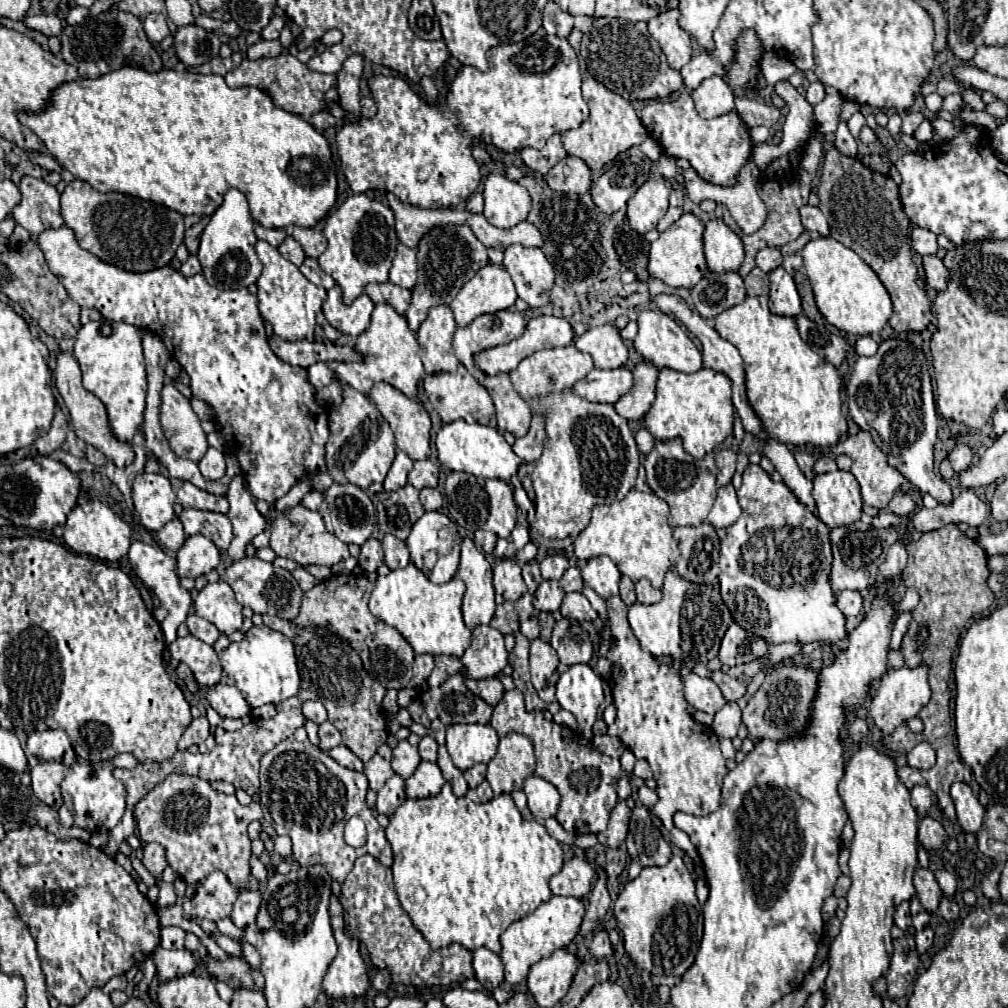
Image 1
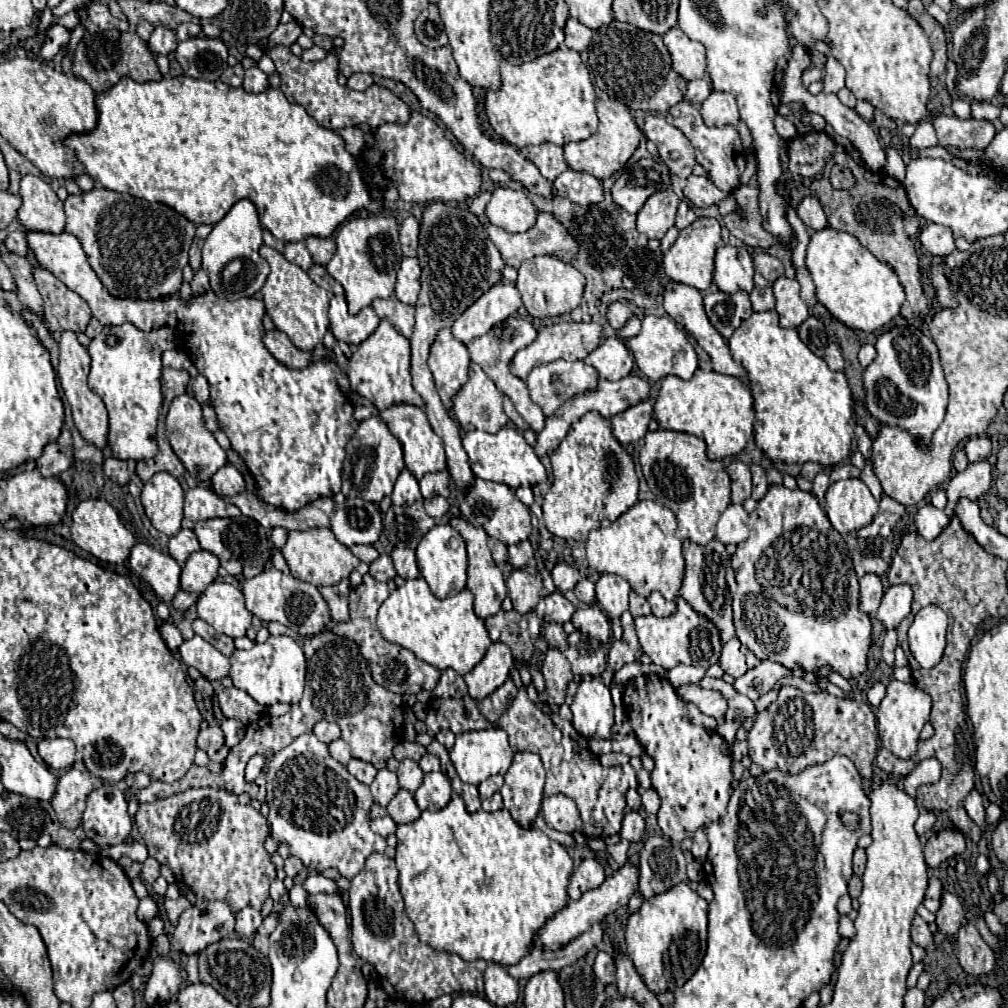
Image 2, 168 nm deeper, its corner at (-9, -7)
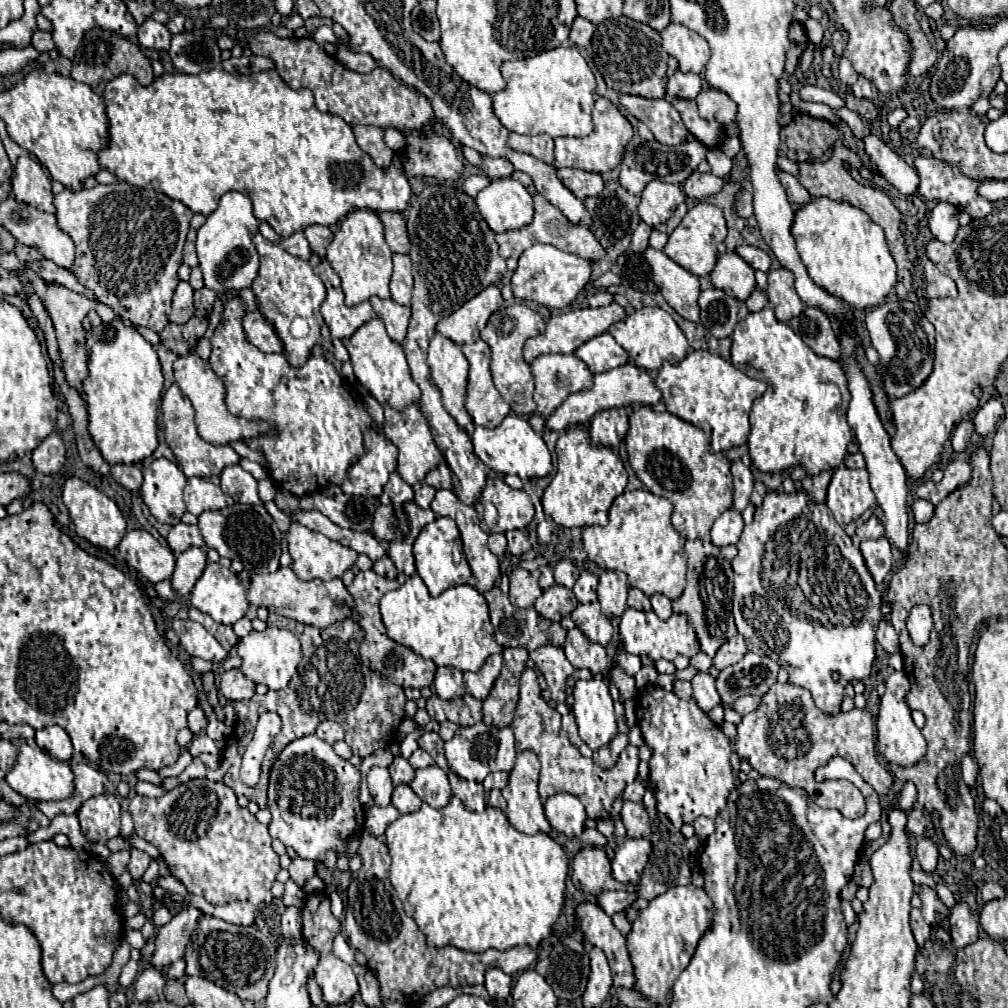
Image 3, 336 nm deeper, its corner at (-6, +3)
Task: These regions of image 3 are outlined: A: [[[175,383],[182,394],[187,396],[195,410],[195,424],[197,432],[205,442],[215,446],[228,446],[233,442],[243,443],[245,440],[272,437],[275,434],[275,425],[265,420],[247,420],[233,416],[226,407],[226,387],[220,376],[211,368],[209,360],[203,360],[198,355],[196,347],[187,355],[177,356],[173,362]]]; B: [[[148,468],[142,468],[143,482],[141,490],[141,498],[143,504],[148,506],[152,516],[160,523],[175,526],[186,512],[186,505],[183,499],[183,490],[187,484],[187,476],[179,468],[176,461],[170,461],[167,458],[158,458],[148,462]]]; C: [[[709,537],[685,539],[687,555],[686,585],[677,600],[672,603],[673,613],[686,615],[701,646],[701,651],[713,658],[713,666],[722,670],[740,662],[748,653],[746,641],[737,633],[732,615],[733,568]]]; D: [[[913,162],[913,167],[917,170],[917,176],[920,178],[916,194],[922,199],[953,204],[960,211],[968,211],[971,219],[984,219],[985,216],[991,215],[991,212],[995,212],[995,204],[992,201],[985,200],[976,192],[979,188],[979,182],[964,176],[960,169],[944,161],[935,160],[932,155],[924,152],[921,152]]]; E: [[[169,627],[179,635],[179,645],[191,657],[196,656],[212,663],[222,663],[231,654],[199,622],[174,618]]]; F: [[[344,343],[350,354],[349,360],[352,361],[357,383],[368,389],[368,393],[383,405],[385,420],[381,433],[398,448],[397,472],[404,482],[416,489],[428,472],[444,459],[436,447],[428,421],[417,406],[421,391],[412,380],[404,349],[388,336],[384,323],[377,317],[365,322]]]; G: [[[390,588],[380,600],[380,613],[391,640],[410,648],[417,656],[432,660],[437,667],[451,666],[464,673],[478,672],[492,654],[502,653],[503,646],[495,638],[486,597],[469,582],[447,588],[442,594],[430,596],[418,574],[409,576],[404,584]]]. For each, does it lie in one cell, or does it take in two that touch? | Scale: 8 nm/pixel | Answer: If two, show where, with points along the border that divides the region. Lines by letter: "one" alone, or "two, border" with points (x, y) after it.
A: one
B: one
C: two, border (737, 635), (728, 639), (715, 652), (713, 659)
D: one
E: one
F: two, border (416, 404), (412, 403), (401, 410), (385, 403), (383, 405)
G: one

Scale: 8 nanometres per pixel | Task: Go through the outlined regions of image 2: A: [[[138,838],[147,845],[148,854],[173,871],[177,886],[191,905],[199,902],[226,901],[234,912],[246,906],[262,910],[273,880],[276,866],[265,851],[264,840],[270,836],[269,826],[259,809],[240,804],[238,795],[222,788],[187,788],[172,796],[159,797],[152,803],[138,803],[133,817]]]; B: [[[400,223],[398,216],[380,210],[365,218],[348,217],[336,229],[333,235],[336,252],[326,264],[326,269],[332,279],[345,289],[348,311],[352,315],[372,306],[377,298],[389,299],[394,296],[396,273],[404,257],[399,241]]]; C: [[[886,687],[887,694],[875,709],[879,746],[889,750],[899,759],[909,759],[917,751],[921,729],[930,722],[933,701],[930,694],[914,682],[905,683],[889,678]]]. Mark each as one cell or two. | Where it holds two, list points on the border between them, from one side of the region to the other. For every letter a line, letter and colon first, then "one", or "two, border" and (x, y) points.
A: one
B: one
C: one

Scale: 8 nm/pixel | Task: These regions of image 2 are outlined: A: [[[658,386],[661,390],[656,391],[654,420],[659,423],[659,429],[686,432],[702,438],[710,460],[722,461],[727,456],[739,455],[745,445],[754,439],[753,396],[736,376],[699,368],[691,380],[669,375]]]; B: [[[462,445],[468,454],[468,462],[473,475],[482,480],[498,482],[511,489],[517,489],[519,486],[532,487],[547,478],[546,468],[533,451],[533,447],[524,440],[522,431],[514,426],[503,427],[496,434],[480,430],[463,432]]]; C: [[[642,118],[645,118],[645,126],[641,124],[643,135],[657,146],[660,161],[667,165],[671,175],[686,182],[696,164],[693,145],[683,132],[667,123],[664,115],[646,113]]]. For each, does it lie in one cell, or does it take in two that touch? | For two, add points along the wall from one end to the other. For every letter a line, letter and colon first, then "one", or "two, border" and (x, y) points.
A: one
B: one
C: one

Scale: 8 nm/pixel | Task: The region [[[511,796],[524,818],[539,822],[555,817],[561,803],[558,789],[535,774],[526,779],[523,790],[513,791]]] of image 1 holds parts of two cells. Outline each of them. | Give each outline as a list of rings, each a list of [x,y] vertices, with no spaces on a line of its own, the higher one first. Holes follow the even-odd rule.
[[[534,774],[526,779],[523,790],[533,819],[544,822],[546,819],[557,815],[561,795],[552,783],[548,783],[542,777]]]
[[[524,790],[513,791],[511,796],[514,800],[514,804],[517,805],[522,816],[526,819],[532,819],[532,812],[530,811],[530,808],[528,808],[527,798],[524,794]]]

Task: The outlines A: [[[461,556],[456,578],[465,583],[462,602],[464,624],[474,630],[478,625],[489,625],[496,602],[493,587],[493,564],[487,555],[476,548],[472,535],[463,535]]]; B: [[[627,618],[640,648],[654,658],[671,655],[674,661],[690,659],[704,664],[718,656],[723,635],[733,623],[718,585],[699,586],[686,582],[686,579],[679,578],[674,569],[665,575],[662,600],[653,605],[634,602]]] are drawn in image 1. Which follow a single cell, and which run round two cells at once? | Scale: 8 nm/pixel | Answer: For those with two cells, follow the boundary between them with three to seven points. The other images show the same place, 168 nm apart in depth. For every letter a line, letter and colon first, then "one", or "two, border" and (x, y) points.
A: one
B: one

